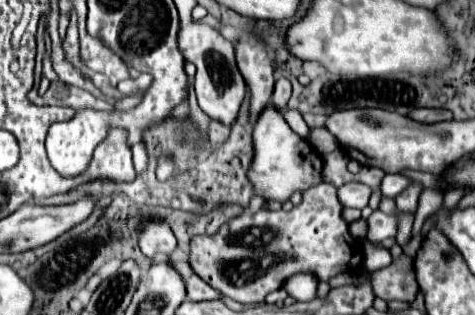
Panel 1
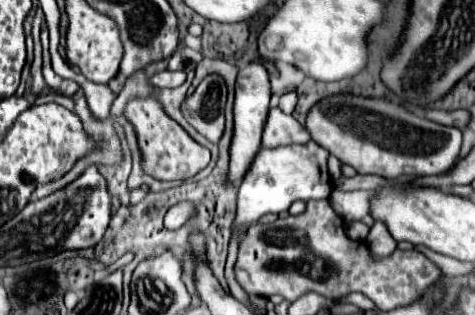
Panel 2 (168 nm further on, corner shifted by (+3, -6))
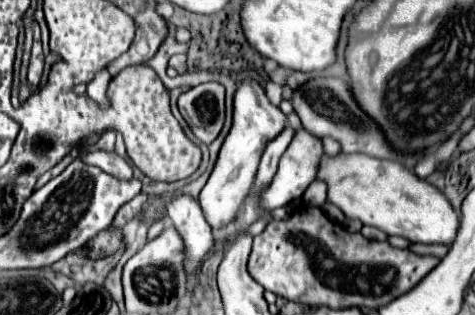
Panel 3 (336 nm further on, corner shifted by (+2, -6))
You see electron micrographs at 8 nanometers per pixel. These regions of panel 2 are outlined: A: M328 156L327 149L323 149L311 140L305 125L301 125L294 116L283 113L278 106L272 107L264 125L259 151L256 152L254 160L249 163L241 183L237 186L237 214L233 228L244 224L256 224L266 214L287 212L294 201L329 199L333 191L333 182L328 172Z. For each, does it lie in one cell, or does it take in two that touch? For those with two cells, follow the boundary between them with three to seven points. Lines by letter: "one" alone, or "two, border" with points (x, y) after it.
A: two, border (311, 141), (303, 144), (291, 143), (273, 147), (261, 146)

